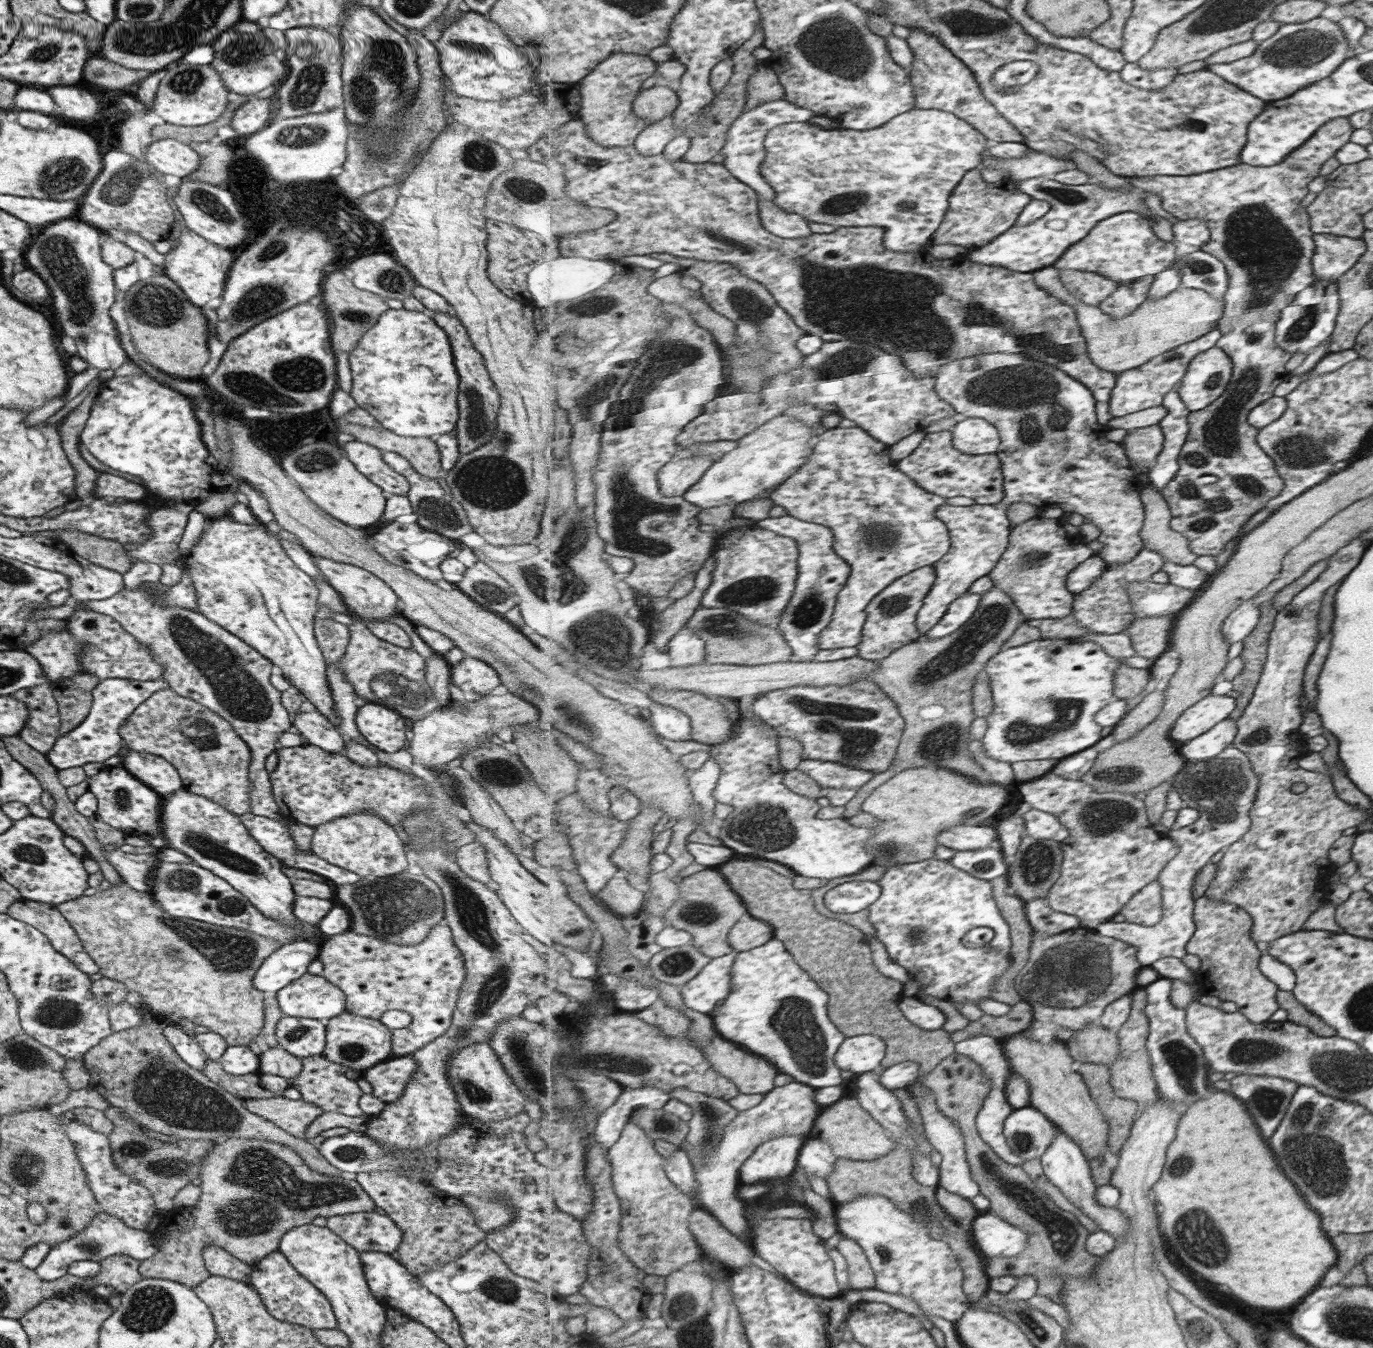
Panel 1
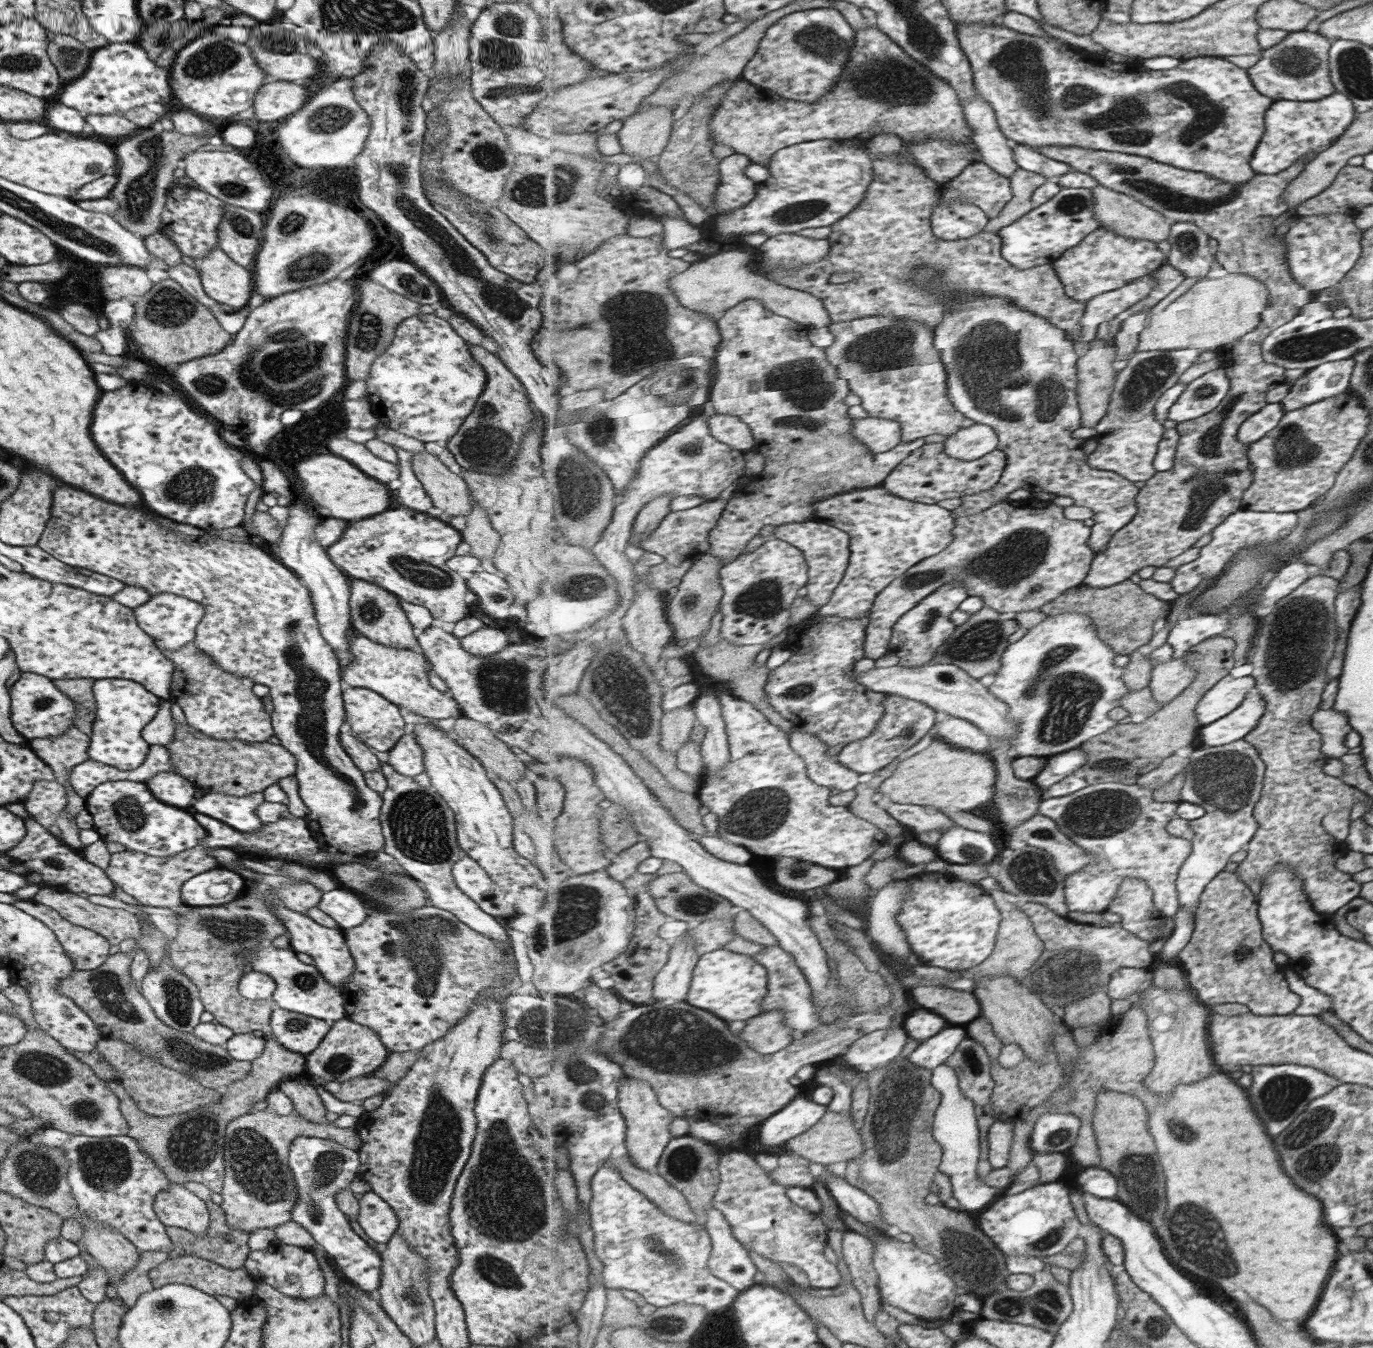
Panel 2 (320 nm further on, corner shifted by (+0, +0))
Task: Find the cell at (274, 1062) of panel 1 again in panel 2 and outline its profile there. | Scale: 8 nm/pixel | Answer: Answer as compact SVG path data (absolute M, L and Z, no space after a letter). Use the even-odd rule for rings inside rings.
M304 1072L294 1075L278 1084L277 1090L285 1093L292 1102L292 1108L301 1118L309 1122L327 1122L325 1107L315 1091L316 1081Z

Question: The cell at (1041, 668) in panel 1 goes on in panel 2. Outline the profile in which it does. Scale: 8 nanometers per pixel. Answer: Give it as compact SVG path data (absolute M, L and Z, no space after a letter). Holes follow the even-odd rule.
M1082 612L1048 616L1018 641L1011 643L1001 658L1001 671L994 675L994 681L988 687L998 699L1007 702L1010 718L1021 730L1015 734L1019 737L1011 741L1011 754L1015 758L1033 754L1061 754L1117 726L1118 720L1111 717L1111 712L1122 706L1124 696L1130 692L1124 679L1126 668L1117 667L1117 655L1100 637L1095 621Z

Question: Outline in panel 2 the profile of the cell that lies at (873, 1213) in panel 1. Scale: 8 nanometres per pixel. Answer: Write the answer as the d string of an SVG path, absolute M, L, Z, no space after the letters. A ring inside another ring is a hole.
M883 1229L882 1241L876 1244L874 1266L880 1274L880 1295L882 1300L895 1308L914 1314L919 1319L946 1320L957 1308L955 1288L957 1283L945 1272L939 1261L912 1242L905 1244L889 1236Z

